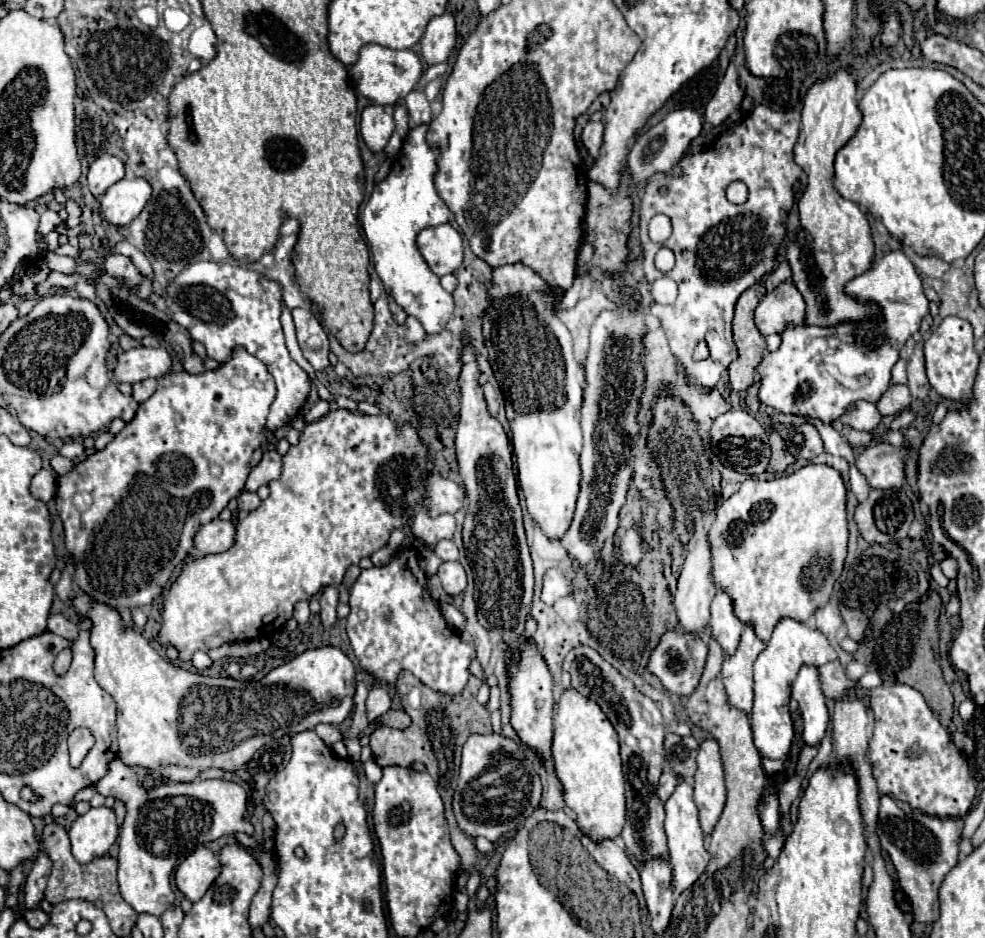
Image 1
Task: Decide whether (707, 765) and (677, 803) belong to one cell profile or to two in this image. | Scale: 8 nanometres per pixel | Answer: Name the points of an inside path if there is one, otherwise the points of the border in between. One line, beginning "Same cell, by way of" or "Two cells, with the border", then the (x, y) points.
Two cells, with the border (692, 780), (694, 789), (694, 800), (699, 810), (700, 826), (702, 827), (702, 830), (704, 831), (705, 837), (707, 839)

